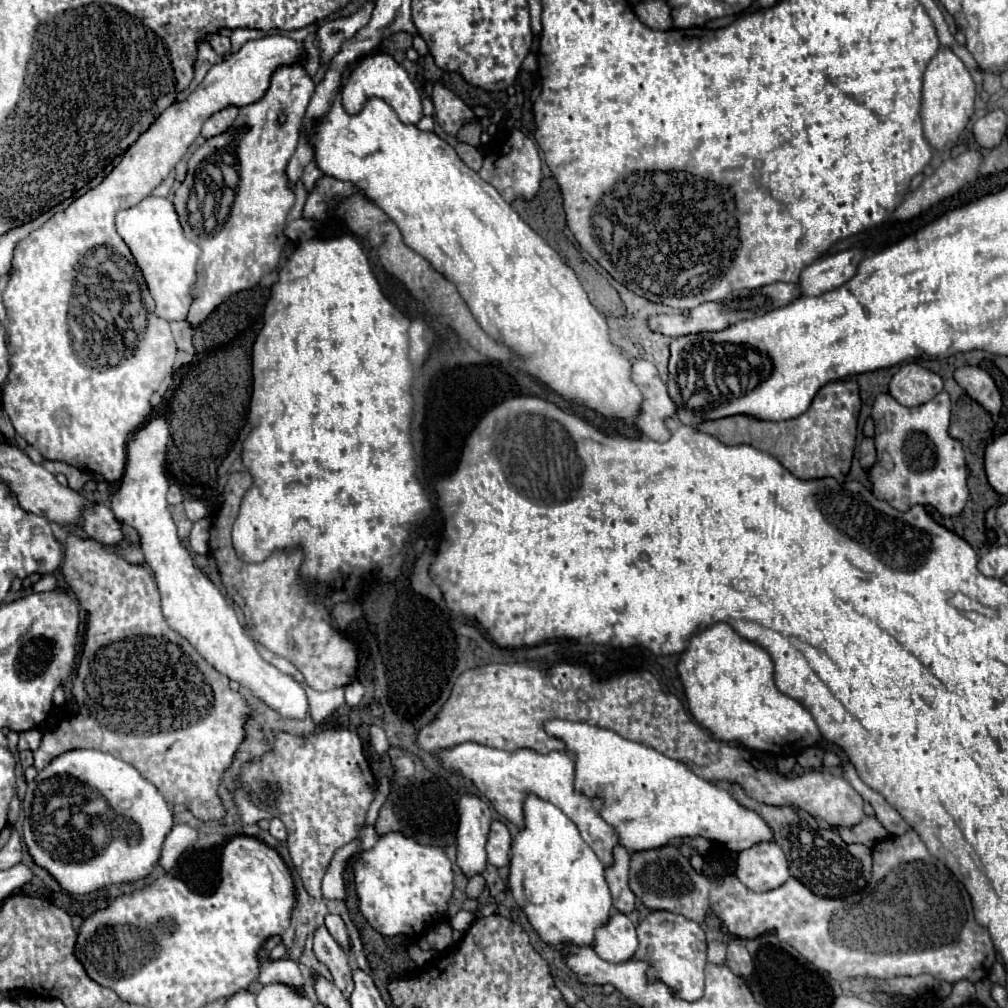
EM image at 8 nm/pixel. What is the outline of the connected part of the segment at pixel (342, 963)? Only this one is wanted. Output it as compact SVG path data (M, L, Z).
M318 926L314 932L314 944L312 944L314 956L328 966L328 970L334 976L334 984L342 990L344 996L350 996L354 984L352 984L352 970L348 966L348 956L344 950L336 944L336 940L328 934L326 926Z

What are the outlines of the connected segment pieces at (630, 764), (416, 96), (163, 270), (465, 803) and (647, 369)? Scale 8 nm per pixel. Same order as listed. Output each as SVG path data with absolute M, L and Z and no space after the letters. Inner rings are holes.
M548 720L542 728L548 736L566 744L566 752L574 756L574 790L588 798L602 800L600 816L616 830L618 842L628 852L660 848L672 840L694 836L708 838L730 852L742 852L760 842L776 840L764 818L740 806L740 802L728 794L727 787L702 780L686 764L654 748L626 740L608 728L588 722Z
M376 52L376 54L368 54L368 56L360 58L342 88L342 104L344 104L346 112L350 112L350 114L356 114L362 108L362 104L372 96L386 100L404 124L416 124L422 118L422 96L420 96L418 88L414 86L412 78L404 70L404 66L398 64L386 52Z
M148 196L136 206L120 210L116 214L116 230L128 244L144 274L148 290L156 302L156 314L164 320L184 320L192 302L188 290L196 282L196 260L200 248L184 236L172 202L168 198Z
M462 796L458 804L460 826L456 834L458 858L456 864L466 878L478 876L486 870L486 838L492 822L490 808L478 796Z
M630 358L632 362L632 382L642 392L642 406L636 418L636 426L640 432L656 442L666 442L670 432L664 426L664 418L674 416L676 406L668 396L664 380L658 376L658 370L652 362L644 358Z

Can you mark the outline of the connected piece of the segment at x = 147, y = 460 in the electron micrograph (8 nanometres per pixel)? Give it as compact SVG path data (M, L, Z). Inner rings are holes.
M164 414L154 416L132 434L128 442L124 476L112 498L112 512L122 524L136 530L146 564L158 582L162 612L170 628L184 636L208 664L230 680L250 688L282 718L304 718L308 714L304 688L294 678L278 672L274 666L262 660L226 596L222 596L210 578L200 572L200 568L194 564L194 558L178 538L178 530L166 502L166 492L170 486L164 465L168 436L170 432Z

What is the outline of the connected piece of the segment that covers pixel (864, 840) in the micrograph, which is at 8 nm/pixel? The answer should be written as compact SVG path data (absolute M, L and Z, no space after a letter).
M866 816L860 824L856 824L852 828L836 828L836 832L840 834L840 838L844 838L844 842L864 844L868 848L872 848L872 844L876 840L888 838L888 832L882 828L882 824L874 816Z

